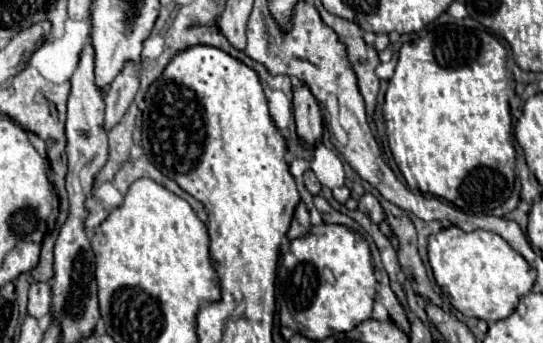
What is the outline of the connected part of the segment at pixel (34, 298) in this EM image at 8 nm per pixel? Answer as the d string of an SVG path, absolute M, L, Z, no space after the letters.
M36 282L30 286L28 292L28 314L40 320L50 312L52 296L50 296L50 284L48 282Z

